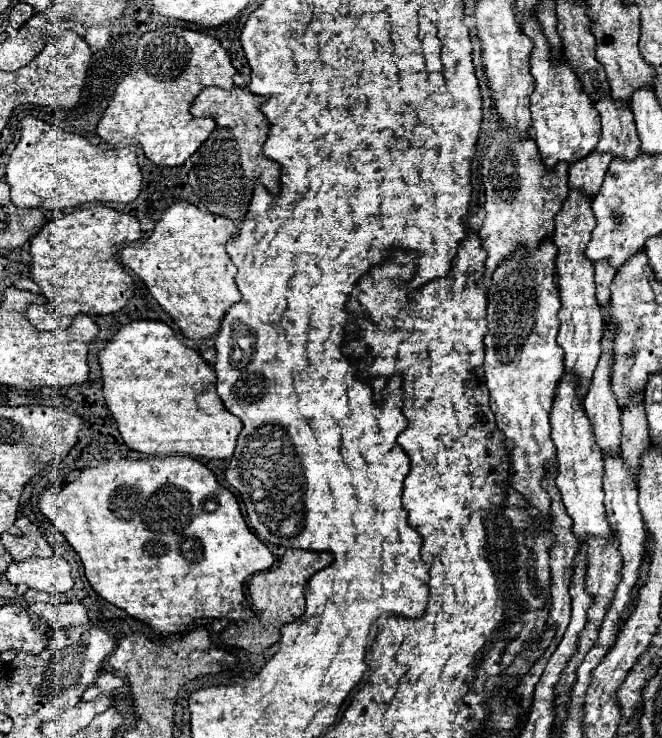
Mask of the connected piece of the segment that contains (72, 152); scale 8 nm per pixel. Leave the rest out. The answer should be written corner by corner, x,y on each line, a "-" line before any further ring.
34,116
22,120
20,132
20,140
6,166
6,182
10,184
14,206
54,211
76,208
84,202
132,202
138,198
142,174
134,146
104,150
78,134
54,128

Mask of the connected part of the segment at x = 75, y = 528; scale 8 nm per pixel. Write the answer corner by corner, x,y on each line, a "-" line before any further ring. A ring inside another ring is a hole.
152,456
152,458
138,458
138,460
122,458
118,462
116,460
102,460
98,466
90,466
90,468
80,470
80,474
74,482
68,482
60,488
42,490
42,494
38,498
38,508
40,508
40,512
44,512
52,520
52,524
64,534
64,538
76,550
76,554
80,556
80,560
84,564
84,572
86,572
88,582
92,584
92,588
110,604
126,610
132,618
138,618
138,620
146,622
148,626
152,626
152,630
158,634
174,634
174,632
182,630
192,618
228,618
228,620
252,618
254,612
246,604
244,582
252,574
268,570
274,564
274,556
270,554
270,550
246,526
234,494
218,484
212,470
208,470
204,464
200,464
198,460
188,458
188,456
168,456
168,458

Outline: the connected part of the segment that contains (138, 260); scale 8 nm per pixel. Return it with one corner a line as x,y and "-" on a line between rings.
178,200
162,212
148,240
138,246
120,246
118,256
124,266
142,278
148,292
172,316
186,338
210,338
218,332
224,312
240,300
234,284
236,266
226,252
226,242
236,232
238,228
230,218

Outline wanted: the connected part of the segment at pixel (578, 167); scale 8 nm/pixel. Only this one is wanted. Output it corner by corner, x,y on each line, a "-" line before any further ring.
592,152
592,156
588,156
588,160
580,160
580,164
572,164
570,166
570,190
578,190
582,194
586,194
590,200
594,200
594,196
598,194
602,180
608,172
612,156
608,154
598,154

